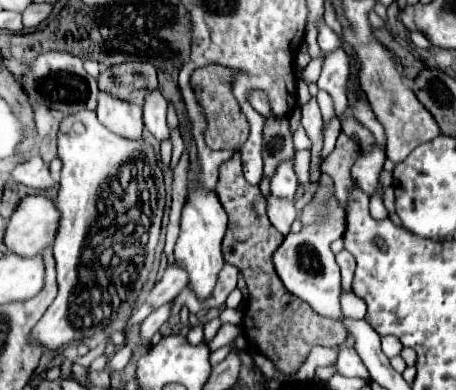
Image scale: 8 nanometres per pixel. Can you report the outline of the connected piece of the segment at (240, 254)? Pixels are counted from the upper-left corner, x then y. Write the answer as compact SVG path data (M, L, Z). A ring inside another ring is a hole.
M238 155L222 163L222 167L218 167L218 183L214 191L224 211L228 213L228 231L222 241L224 261L238 267L238 271L244 275L250 293L240 323L246 341L254 345L264 357L268 357L282 373L292 371L312 347L334 347L346 341L348 333L342 327L342 323L318 315L310 305L302 303L284 289L272 263L272 255L282 245L284 235L278 233L268 221L266 201L260 189L244 179L242 161L238 159Z

